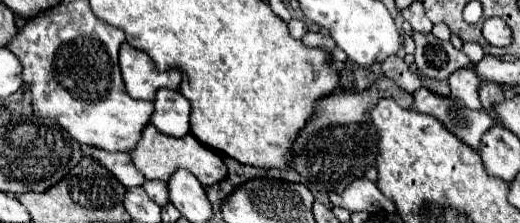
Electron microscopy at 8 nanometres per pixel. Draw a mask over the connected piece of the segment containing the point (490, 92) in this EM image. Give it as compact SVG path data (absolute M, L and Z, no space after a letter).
M482 81L480 83L480 89L478 89L478 93L480 93L480 101L482 101L482 107L494 117L494 113L492 113L492 105L494 103L502 103L504 101L504 91L502 91L502 87L500 87L500 83L492 83L492 81Z

